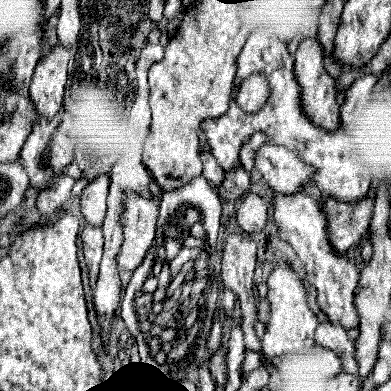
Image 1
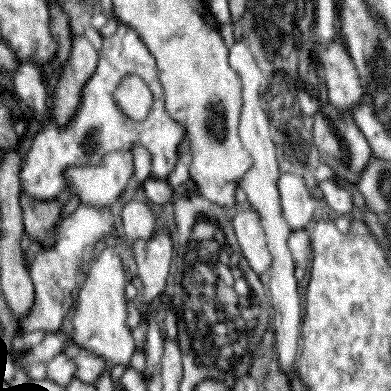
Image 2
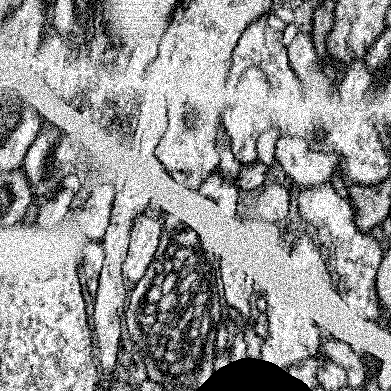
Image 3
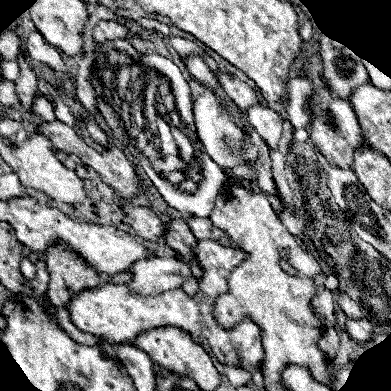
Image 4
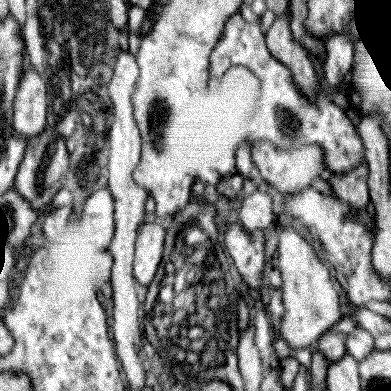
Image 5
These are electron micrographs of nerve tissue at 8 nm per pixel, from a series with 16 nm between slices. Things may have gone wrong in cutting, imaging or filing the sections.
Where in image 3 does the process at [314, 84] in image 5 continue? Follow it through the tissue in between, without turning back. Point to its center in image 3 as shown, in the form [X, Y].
[303, 58]

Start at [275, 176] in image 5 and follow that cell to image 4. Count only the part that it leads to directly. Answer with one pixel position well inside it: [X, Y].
[152, 276]

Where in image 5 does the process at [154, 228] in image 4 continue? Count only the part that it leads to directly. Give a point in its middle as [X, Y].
[256, 213]

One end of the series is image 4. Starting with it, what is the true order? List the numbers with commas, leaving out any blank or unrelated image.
4, 1, 3, 2, 5

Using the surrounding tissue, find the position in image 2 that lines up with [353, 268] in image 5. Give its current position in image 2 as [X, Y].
[53, 295]

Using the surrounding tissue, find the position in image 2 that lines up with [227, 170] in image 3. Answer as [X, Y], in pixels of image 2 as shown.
[181, 181]

